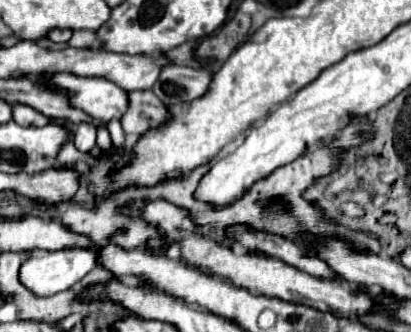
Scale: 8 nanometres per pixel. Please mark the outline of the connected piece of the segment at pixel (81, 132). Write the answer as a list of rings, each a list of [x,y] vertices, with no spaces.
[[[79,123],[75,131],[75,139],[73,139],[75,147],[83,153],[89,153],[95,147],[95,133],[97,129],[91,123]]]

